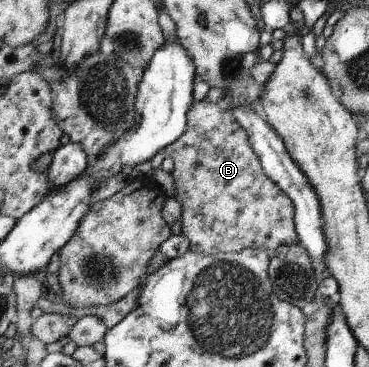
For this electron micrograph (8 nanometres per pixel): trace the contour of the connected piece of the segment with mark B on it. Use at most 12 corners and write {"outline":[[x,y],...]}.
{"outline":[[221,103],[165,148],[189,250],[299,242],[291,198]]}

